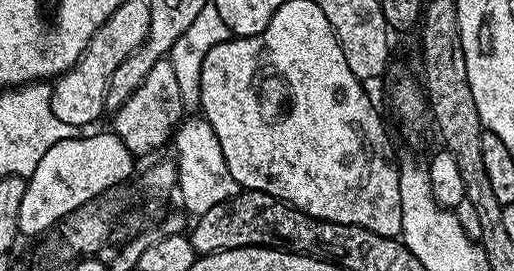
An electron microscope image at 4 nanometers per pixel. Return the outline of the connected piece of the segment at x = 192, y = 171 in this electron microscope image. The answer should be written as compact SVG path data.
M199 115L184 118L174 133L174 145L179 177L177 191L181 193L186 212L191 211L198 217L205 211L212 210L219 203L235 197L241 191L236 179L230 174L229 167L225 164L217 133L213 131L212 125L206 121L206 118Z

